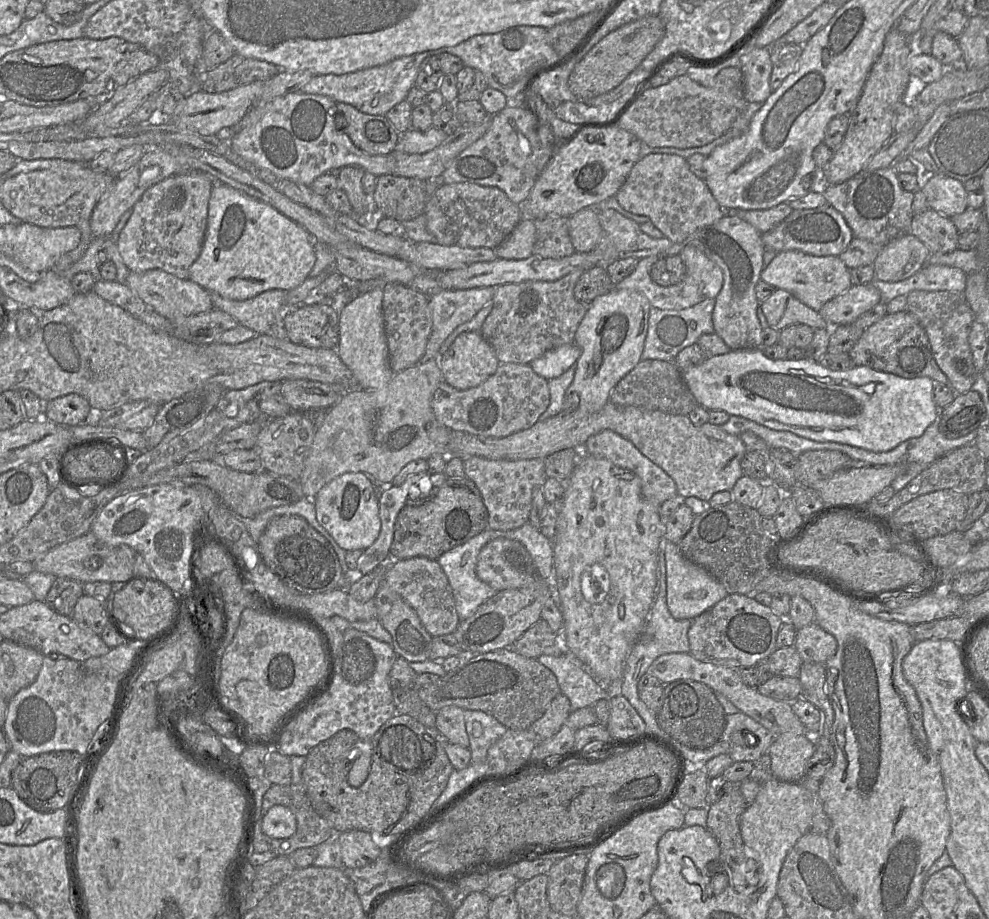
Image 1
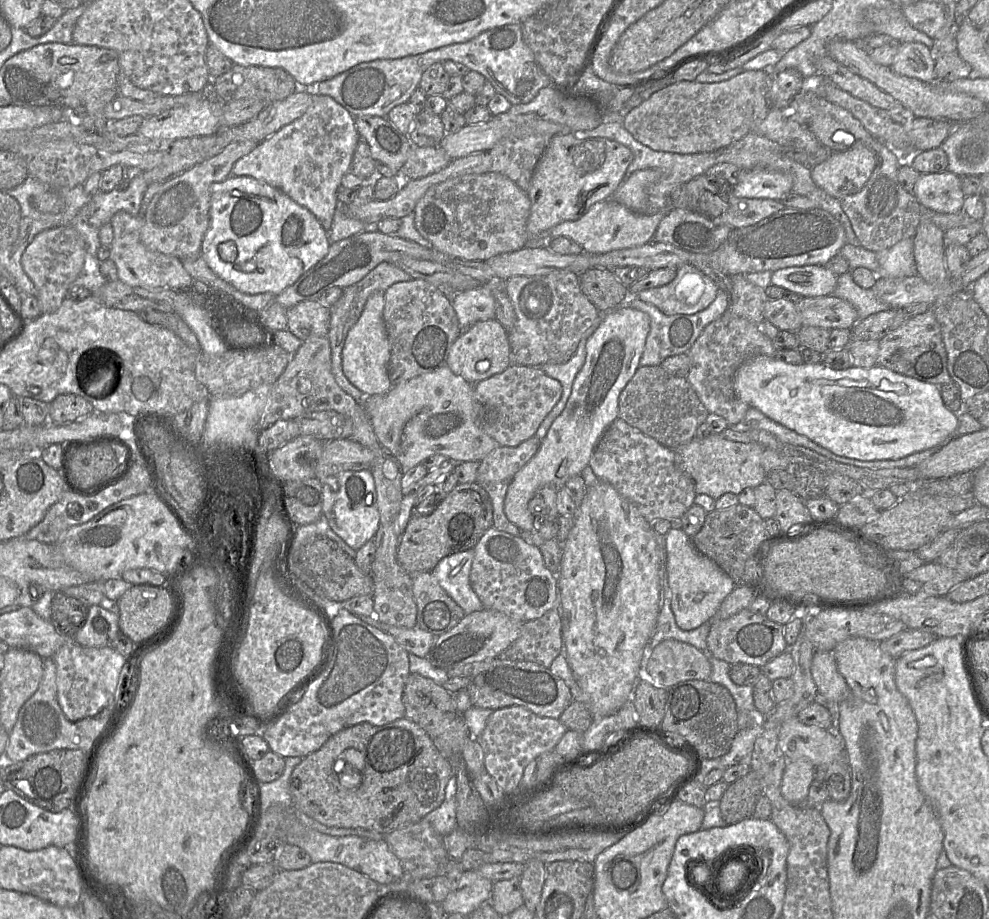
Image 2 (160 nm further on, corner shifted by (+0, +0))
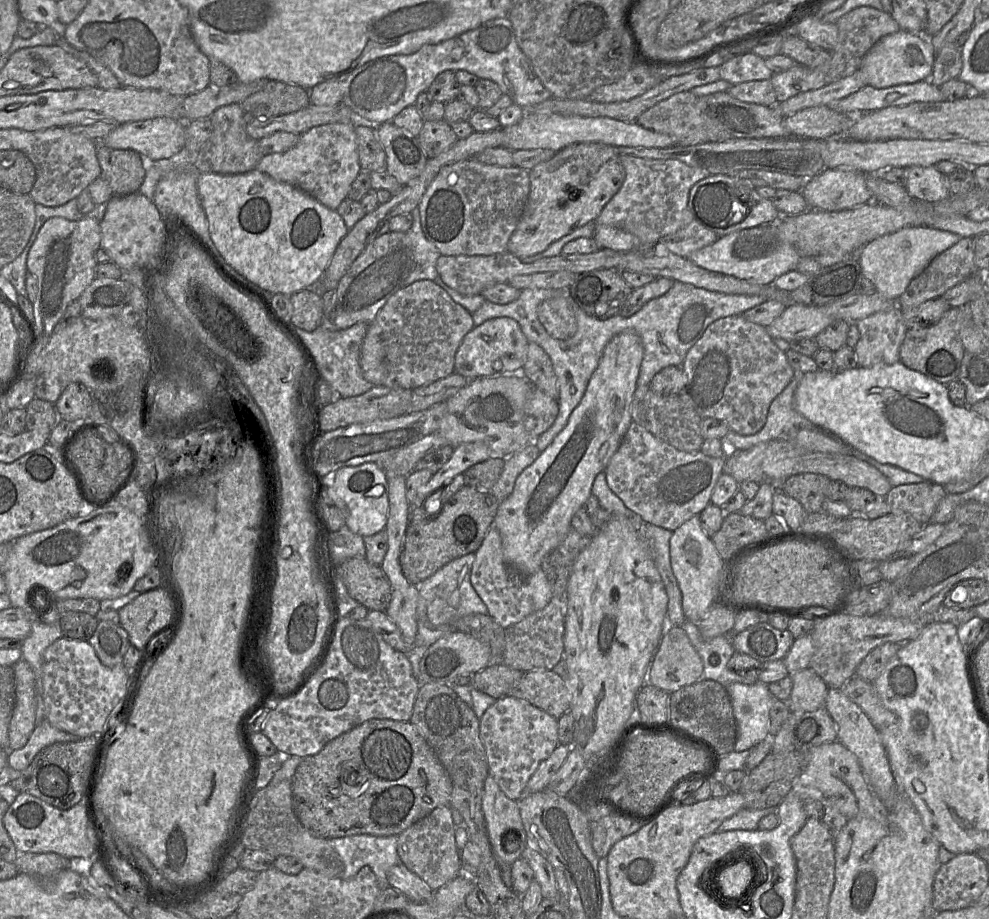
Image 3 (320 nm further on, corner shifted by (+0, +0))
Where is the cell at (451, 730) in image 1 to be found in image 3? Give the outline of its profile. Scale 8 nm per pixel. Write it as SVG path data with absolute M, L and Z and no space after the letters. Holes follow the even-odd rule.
M489 774L484 783L482 810L496 858L511 866L527 846L518 801L509 799Z

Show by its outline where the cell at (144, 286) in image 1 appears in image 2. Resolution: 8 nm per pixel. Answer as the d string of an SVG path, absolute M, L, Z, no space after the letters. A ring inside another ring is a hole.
M119 211L112 217L113 241L109 249L110 259L116 264L118 280L132 287L145 289L165 288L181 291L194 284L180 259L148 249L141 241L142 218Z

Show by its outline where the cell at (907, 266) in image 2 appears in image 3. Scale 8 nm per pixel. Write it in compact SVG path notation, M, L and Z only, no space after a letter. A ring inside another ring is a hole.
M929 226L905 227L881 236L860 249L857 261L862 272L874 283L875 290L891 301L897 301L910 282L940 253L956 244L962 237Z

